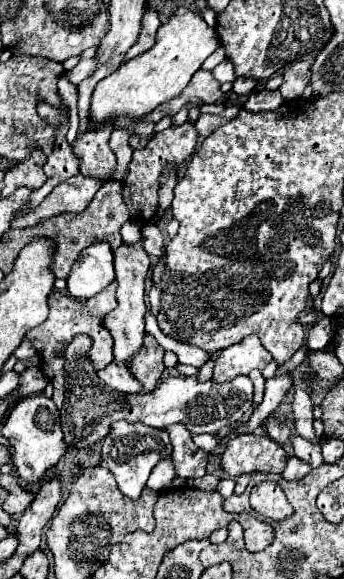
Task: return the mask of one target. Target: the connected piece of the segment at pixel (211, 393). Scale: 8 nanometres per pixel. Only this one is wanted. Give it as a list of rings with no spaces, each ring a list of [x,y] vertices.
[[[84,334],[76,336],[66,348],[66,402],[62,406],[62,432],[64,444],[70,448],[72,442],[86,438],[106,438],[112,422],[142,422],[154,428],[168,428],[174,422],[182,422],[192,434],[216,434],[228,422],[236,422],[252,406],[252,382],[248,376],[234,378],[226,384],[198,382],[196,378],[166,378],[152,394],[120,394],[104,386],[88,358],[88,346],[92,340]]]

